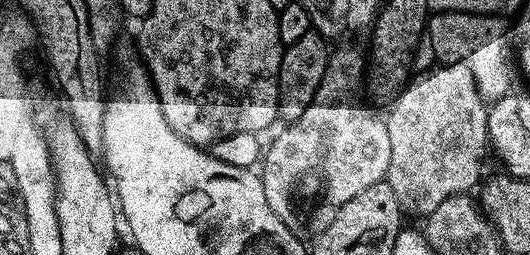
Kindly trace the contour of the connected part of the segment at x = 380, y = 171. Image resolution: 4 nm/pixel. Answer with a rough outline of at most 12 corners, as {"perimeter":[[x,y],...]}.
{"perimeter":[[333,47],[312,104],[263,153],[301,238],[388,175],[388,121]]}

